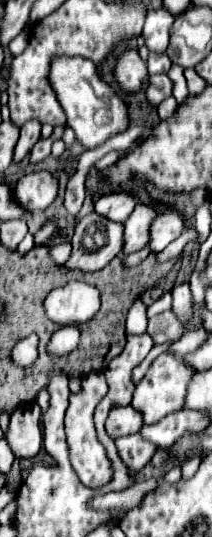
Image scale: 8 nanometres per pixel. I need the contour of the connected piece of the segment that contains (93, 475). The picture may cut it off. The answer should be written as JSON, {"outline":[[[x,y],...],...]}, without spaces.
{"outline":[[[102,372],[88,374],[83,377],[81,392],[71,394],[69,408],[65,413],[64,427],[69,444],[69,459],[85,486],[103,486],[103,482],[111,480],[111,464],[107,462],[103,446],[95,438],[95,426],[91,422],[93,410],[105,394],[107,394],[107,382],[104,374]]]}

